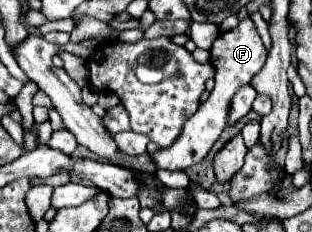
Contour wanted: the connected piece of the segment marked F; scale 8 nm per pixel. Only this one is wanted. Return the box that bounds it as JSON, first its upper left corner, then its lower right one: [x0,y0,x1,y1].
[152,18,268,170]

